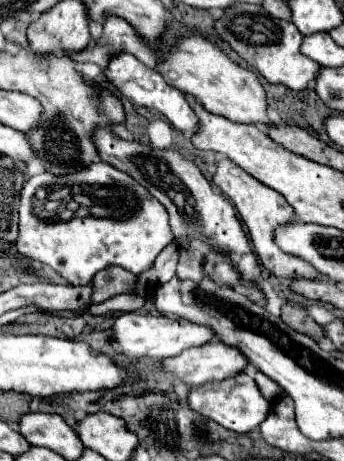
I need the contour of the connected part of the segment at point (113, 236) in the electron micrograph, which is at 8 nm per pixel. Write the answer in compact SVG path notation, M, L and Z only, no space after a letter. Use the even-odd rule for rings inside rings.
M106 162L88 164L88 168L72 172L70 176L52 176L50 172L42 172L32 176L20 192L18 250L36 262L48 264L72 286L88 284L96 272L108 266L120 266L132 274L140 274L152 266L156 256L172 240L174 236L170 232L166 208L146 188L132 180L132 176Z

